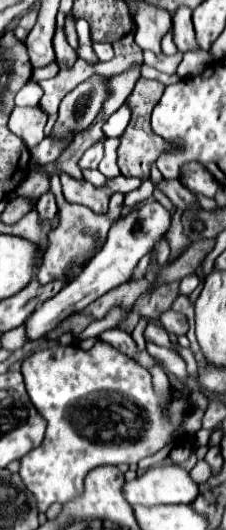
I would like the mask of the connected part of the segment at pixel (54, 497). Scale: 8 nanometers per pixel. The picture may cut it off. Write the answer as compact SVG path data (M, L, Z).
M97 341L89 351L83 351L75 345L53 345L49 349L35 351L23 361L21 373L31 403L47 421L43 443L23 455L19 461L19 475L25 487L35 495L39 513L45 513L53 503L67 503L79 497L83 493L83 481L87 473L95 467L139 463L143 457L155 455L171 441L179 441L179 437L185 435L183 419L191 413L189 399L175 395L173 391L159 395L153 389L149 371L109 343Z

